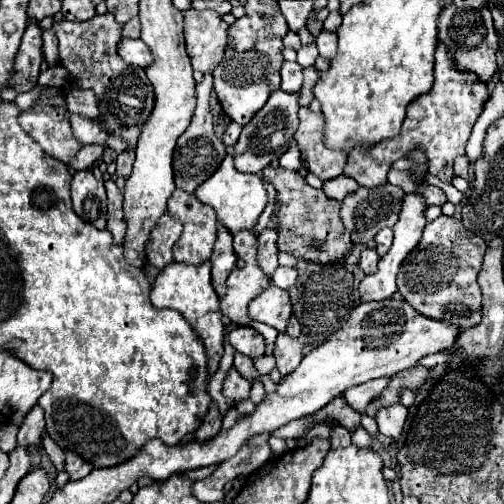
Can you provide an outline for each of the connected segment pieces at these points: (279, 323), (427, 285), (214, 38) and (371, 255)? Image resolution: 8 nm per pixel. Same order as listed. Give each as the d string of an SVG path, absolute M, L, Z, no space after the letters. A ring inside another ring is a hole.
M273 284L263 294L253 298L249 304L249 316L253 320L265 322L267 326L277 328L279 332L285 332L291 320L291 314L293 314L293 308L291 308L289 292Z
M439 216L437 220L425 226L421 242L401 264L401 270L397 276L397 288L401 296L423 316L429 316L431 320L441 320L441 322L455 322L459 324L459 330L469 330L481 322L481 288L477 284L477 274L481 270L485 250L487 250L485 240L469 232L461 220ZM455 242L465 242L465 244L455 246ZM449 302L463 302L471 310L471 316L453 318L445 310L445 304Z
M183 10L185 26L185 46L191 58L193 70L213 72L221 62L227 46L227 28L229 24L213 10Z
M363 248L361 250L361 262L359 262L359 266L365 270L365 274L377 272L377 262L379 262L379 256L377 256L375 248Z

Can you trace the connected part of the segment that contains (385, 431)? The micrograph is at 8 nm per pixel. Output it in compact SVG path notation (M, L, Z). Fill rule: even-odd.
M391 404L389 408L381 408L377 410L377 424L379 424L379 432L383 436L389 438L399 438L403 424L407 418L407 408L401 404Z

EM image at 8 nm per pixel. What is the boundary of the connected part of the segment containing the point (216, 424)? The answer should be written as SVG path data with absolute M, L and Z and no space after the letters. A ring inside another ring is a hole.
M211 404L209 408L209 416L205 418L205 422L199 426L199 430L195 432L195 440L197 442L209 442L213 436L217 436L221 430L221 418L217 412L217 406Z

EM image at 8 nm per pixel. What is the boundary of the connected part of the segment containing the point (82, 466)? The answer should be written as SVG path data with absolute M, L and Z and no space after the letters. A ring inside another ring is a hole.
M65 452L67 460L65 460L65 472L69 474L71 480L81 480L93 466L89 462L85 462L81 456L77 456L75 452Z

